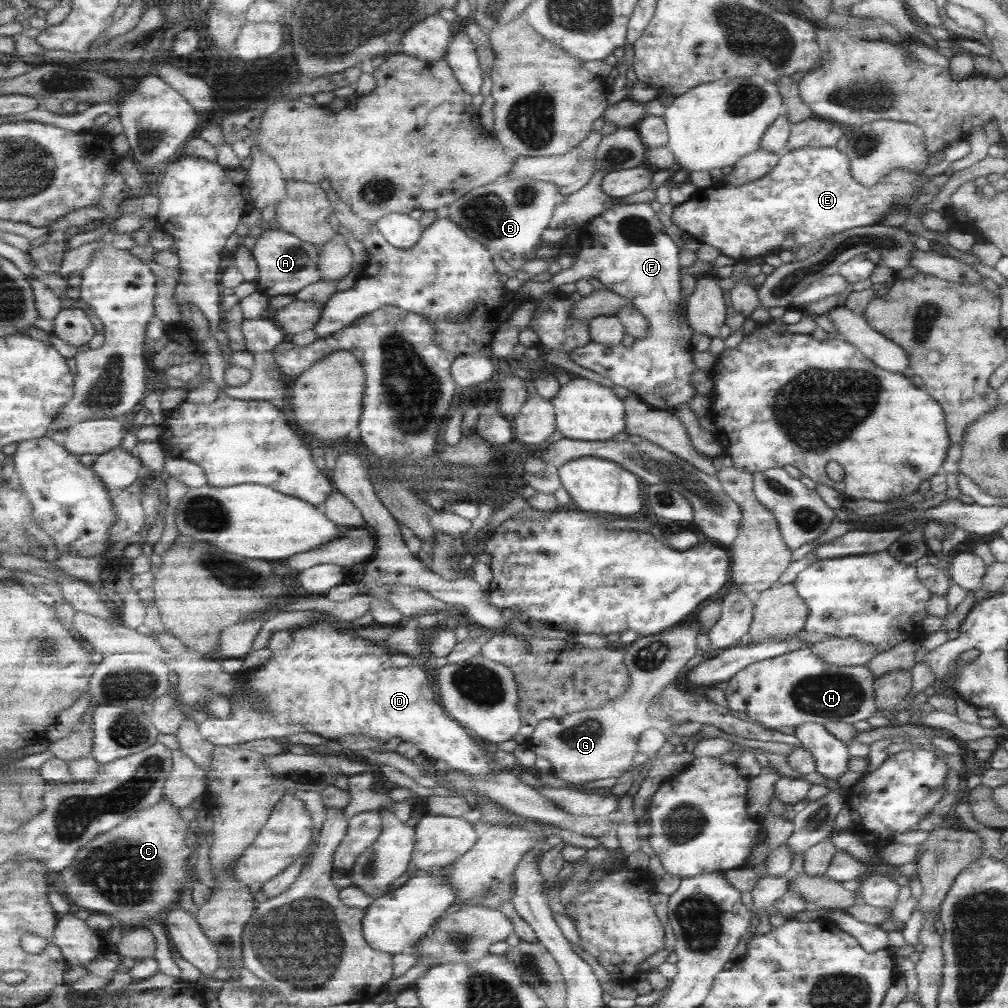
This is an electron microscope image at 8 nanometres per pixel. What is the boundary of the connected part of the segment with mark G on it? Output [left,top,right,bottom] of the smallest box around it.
[526,623,703,791]

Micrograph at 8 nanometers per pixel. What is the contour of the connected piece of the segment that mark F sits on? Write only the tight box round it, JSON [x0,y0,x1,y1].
[515,203,697,412]

